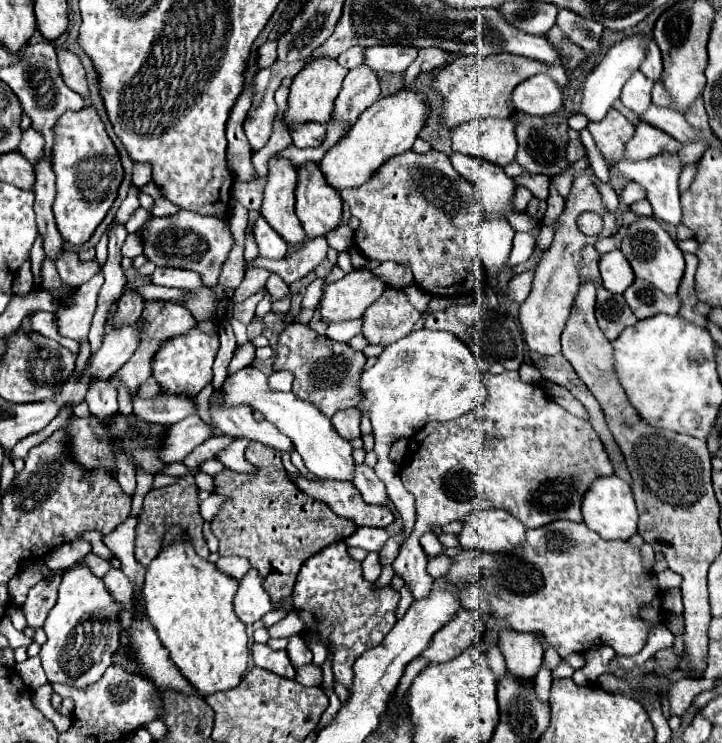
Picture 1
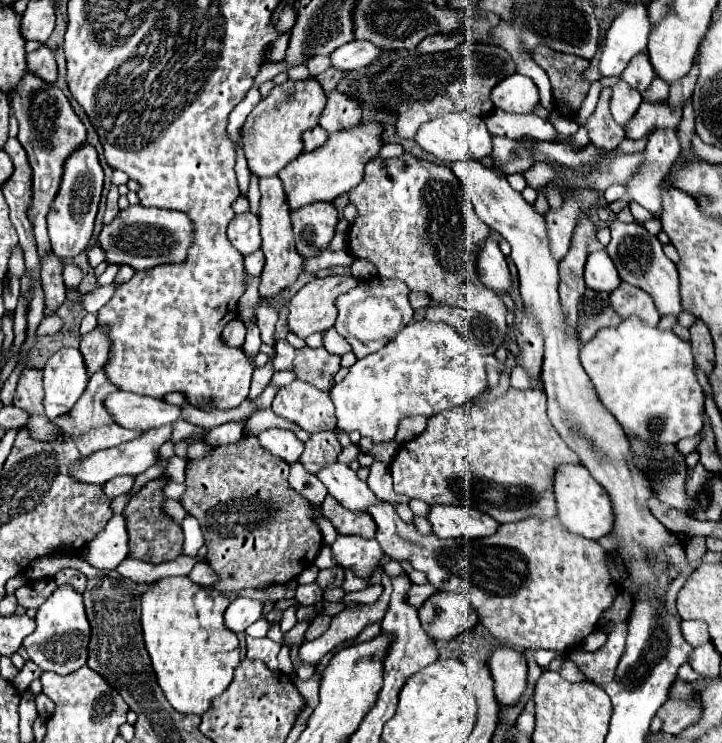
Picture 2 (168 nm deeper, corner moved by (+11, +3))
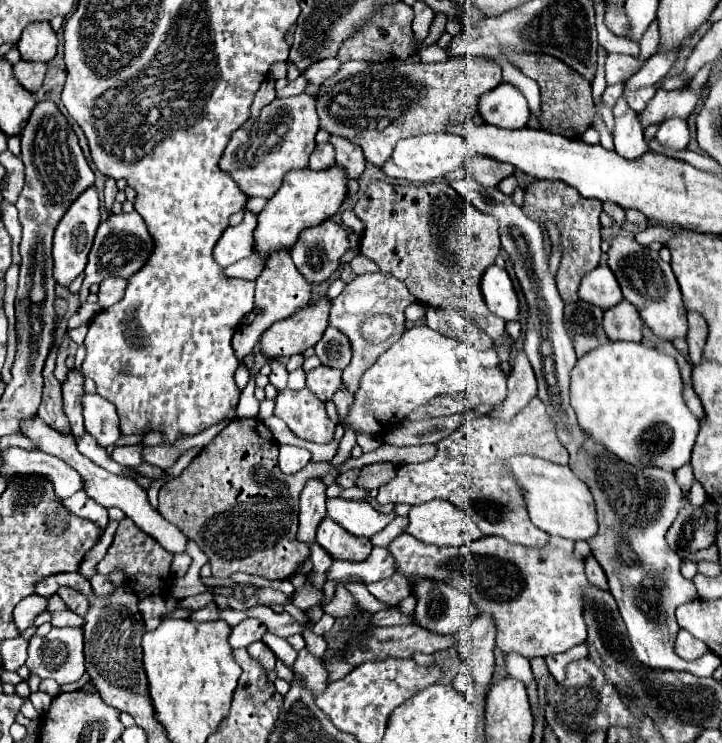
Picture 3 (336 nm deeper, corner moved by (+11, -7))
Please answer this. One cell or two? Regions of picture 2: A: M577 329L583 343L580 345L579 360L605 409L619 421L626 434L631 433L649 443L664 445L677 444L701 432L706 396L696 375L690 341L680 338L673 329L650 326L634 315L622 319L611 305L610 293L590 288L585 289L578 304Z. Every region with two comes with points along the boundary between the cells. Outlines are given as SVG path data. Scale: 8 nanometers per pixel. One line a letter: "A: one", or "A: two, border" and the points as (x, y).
A: two, border (622, 319), (616, 326), (601, 328), (583, 344)

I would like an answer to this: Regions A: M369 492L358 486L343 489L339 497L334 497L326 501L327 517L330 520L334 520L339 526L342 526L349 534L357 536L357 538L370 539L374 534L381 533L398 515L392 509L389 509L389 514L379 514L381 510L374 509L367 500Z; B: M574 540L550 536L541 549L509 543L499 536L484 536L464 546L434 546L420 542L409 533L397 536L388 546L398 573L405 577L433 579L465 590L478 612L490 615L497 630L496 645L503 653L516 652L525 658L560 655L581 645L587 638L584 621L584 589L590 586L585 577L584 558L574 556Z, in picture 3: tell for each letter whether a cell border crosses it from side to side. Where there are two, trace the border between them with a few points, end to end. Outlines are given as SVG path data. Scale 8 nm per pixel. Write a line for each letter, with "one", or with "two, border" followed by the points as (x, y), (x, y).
A: two, border (339, 497), (353, 499), (366, 499)
B: one

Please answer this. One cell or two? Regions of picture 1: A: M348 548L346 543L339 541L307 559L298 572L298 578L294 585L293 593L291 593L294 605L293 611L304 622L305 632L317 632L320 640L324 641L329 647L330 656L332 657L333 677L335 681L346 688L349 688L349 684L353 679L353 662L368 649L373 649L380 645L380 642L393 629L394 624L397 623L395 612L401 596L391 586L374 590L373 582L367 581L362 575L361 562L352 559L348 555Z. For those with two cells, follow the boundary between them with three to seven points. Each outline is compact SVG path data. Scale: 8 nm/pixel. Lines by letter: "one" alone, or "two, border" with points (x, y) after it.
A: one

